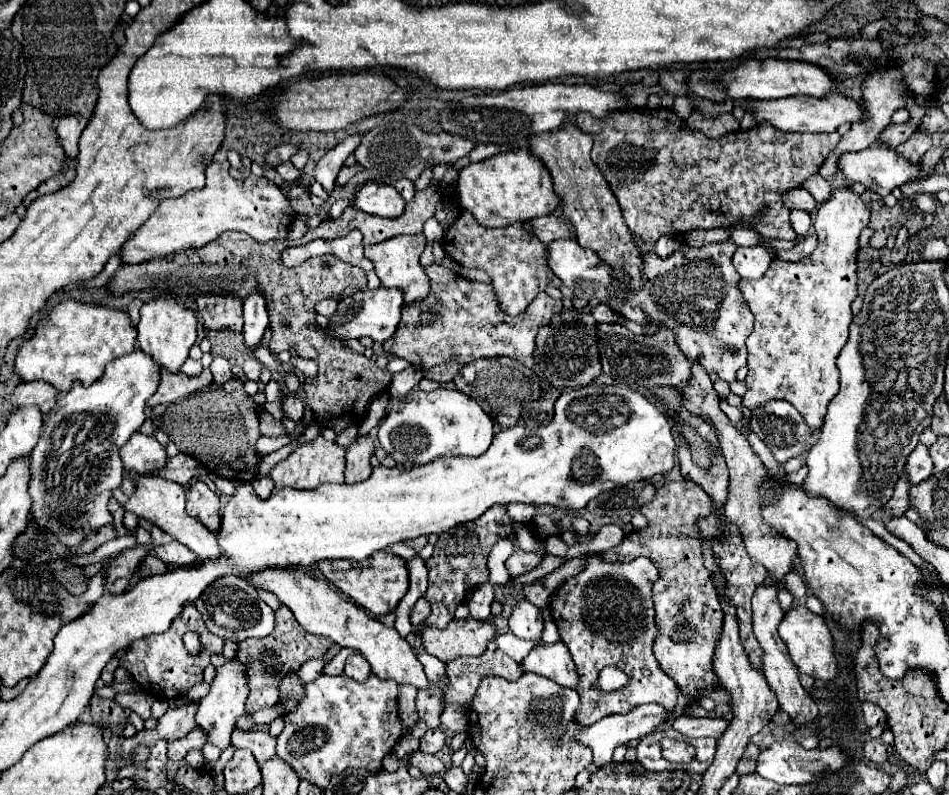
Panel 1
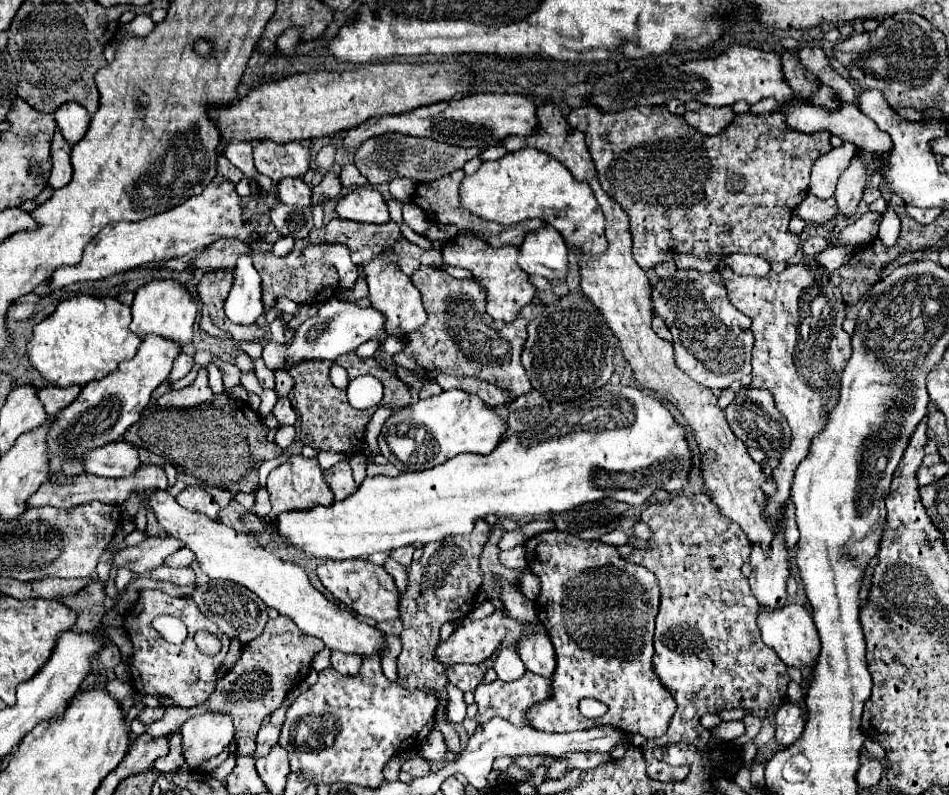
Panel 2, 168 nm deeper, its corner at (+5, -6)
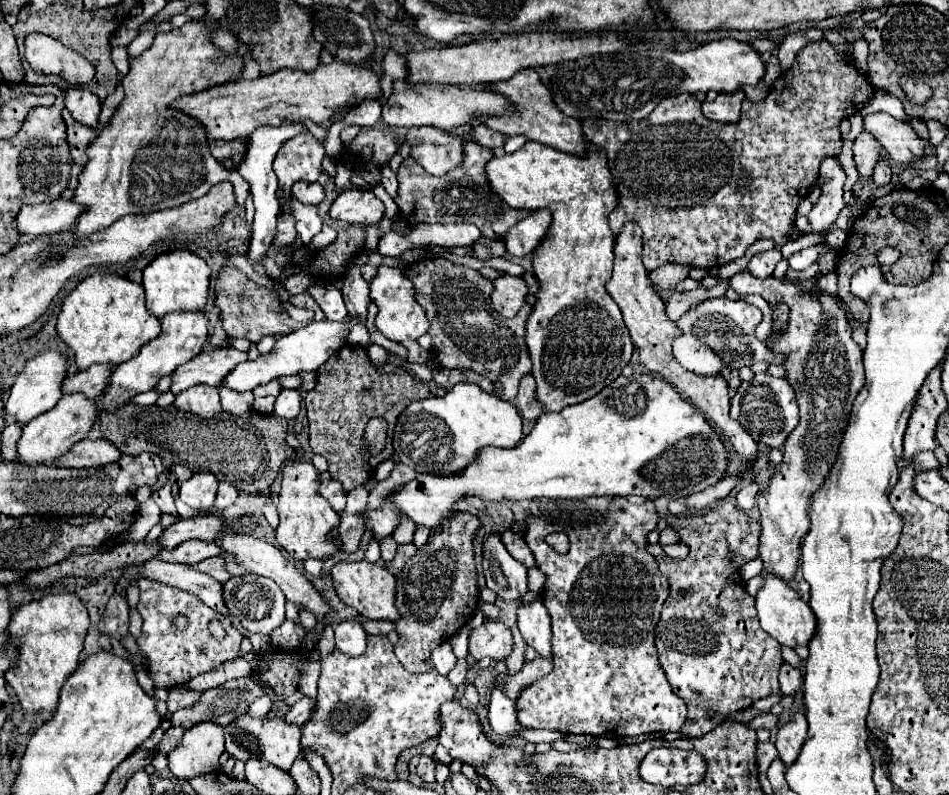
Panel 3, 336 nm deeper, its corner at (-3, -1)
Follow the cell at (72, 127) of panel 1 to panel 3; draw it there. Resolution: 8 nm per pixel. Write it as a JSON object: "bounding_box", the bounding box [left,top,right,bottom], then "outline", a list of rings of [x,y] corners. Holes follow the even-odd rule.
{"bounding_box":[66,88,100,130],"outline":[[[70,88],[66,92],[66,108],[72,118],[84,126],[98,130],[100,118],[100,100],[90,90],[84,88]]]}

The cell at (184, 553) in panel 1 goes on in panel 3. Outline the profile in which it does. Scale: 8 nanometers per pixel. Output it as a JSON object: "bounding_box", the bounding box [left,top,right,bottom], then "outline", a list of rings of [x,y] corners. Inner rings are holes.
{"bounding_box":[158,540,222,564],"outline":[[[190,540],[184,542],[182,546],[176,546],[174,552],[172,550],[160,550],[158,552],[158,560],[162,562],[180,562],[180,564],[198,564],[204,558],[210,556],[218,556],[222,550],[218,550],[218,546],[214,546],[214,542],[202,542],[202,540]]]}

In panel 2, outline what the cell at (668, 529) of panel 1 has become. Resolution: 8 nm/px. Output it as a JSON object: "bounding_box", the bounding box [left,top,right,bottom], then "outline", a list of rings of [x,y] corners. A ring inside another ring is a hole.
{"bounding_box":[632,495,790,747],"outline":[[[676,495],[668,503],[652,503],[642,511],[642,521],[650,525],[652,539],[648,541],[648,549],[636,549],[632,553],[632,561],[652,571],[662,589],[662,603],[654,633],[654,671],[678,703],[670,727],[666,735],[660,737],[660,743],[690,743],[702,747],[708,743],[708,731],[700,723],[702,715],[734,707],[770,709],[780,705],[786,697],[790,677],[786,673],[786,665],[762,643],[758,635],[756,615],[760,605],[740,571],[740,567],[748,561],[752,547],[738,523],[726,519],[708,495]],[[688,707],[692,707],[690,713],[686,713]],[[686,715],[692,717],[686,719]]]}

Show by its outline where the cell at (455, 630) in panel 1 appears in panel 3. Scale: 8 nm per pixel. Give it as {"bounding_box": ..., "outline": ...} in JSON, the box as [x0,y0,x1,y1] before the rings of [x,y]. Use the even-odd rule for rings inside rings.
{"bounding_box":[468,620,512,660],"outline":[[[486,620],[470,632],[468,654],[474,660],[484,656],[492,660],[504,660],[512,652],[512,632],[506,624],[498,620]]]}

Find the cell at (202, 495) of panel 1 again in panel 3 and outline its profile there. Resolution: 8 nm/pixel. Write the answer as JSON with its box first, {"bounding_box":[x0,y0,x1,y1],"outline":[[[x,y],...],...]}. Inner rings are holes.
{"bounding_box":[180,474,218,510],"outline":[[[194,474],[180,486],[180,500],[196,510],[208,510],[218,494],[218,480],[212,474]]]}

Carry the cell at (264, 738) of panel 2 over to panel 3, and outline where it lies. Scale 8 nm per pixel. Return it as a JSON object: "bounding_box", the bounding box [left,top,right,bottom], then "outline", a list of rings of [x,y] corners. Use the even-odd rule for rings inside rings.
{"bounding_box":[284,698,314,726],"outline":[[[304,698],[300,702],[296,702],[286,714],[284,714],[284,720],[288,724],[298,724],[302,726],[302,722],[306,722],[306,718],[310,718],[310,710],[314,708],[314,702],[310,698]]]}

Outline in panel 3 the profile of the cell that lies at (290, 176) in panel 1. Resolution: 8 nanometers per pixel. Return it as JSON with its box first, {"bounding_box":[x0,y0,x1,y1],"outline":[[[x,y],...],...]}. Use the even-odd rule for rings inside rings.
{"bounding_box":[292,182,324,204],"outline":[[[296,182],[292,186],[292,194],[304,204],[320,204],[324,198],[324,188],[318,182]]]}

